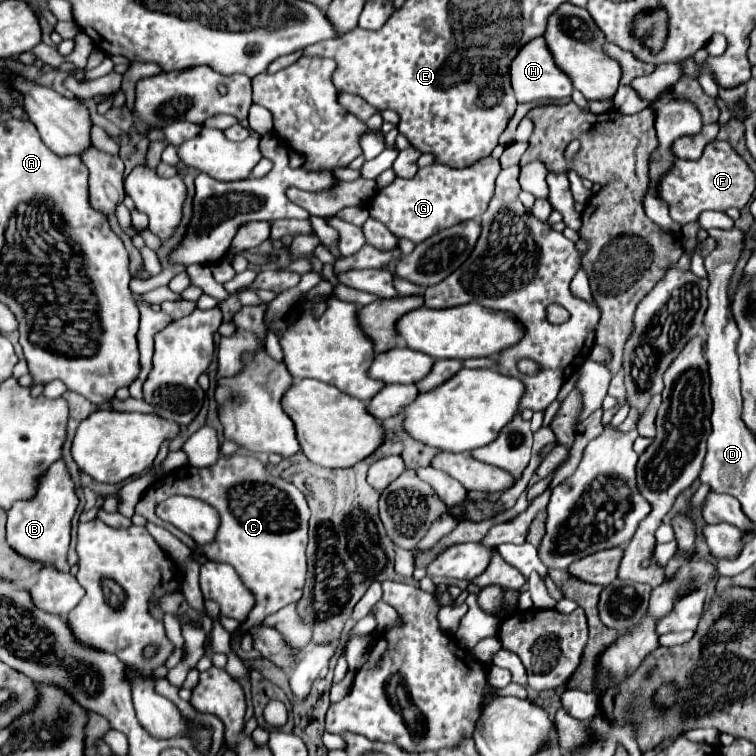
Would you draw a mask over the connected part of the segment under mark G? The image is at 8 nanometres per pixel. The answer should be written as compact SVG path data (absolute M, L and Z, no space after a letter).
M494 157L480 159L478 163L454 169L446 165L430 165L420 169L412 179L394 179L388 187L380 189L368 205L370 217L384 223L392 235L410 239L414 245L426 241L450 225L458 225L468 219L480 217L494 193L494 181L502 165Z

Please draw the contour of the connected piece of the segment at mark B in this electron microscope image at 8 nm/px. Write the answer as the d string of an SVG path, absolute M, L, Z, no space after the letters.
M56 461L40 479L38 493L32 501L14 503L8 511L6 539L18 555L42 563L42 567L54 567L56 571L68 571L68 545L70 545L70 521L76 513L78 497L74 493L74 483L64 461Z

